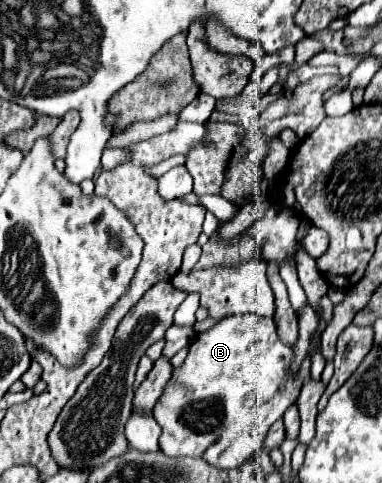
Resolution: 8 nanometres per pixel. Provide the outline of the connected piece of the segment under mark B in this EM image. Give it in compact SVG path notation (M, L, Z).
M235 314L219 320L213 328L199 332L195 342L189 348L189 356L185 358L183 366L173 372L161 400L157 402L153 416L163 428L163 434L159 438L161 450L167 456L181 458L201 456L209 444L213 444L227 424L235 422L237 416L247 416L247 410L252 405L262 405L283 386L287 380L289 368L291 368L293 350L287 348L275 330L275 320L271 316L259 316L259 314Z

